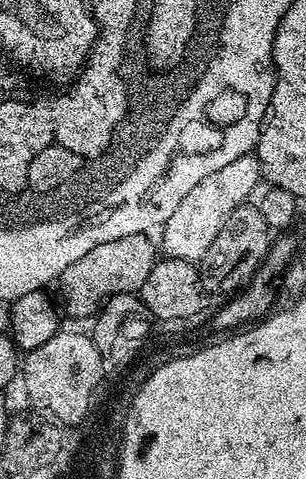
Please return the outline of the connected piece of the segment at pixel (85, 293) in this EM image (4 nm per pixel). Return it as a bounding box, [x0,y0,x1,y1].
[56,234,160,319]

